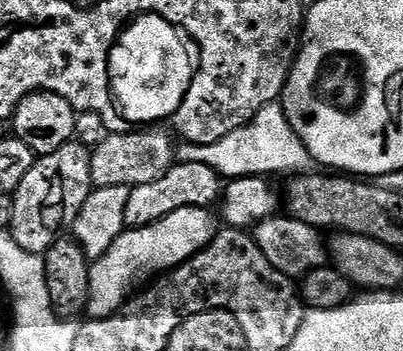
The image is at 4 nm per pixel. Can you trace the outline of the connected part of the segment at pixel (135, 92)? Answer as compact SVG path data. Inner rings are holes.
M150 16L150 20L138 20L126 36L122 36L122 44L118 44L118 52L114 52L114 88L118 88L118 96L122 96L122 104L126 104L126 112L134 116L134 120L154 120L154 116L166 116L174 104L179 104L182 91L187 88L191 62L186 39L176 32L171 24Z

